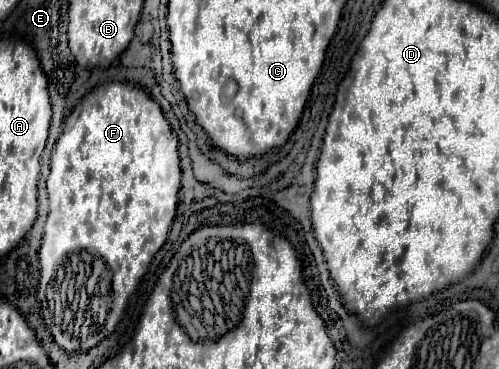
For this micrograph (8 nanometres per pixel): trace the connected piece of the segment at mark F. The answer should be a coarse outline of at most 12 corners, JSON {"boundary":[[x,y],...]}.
{"boundary":[[95,86],[51,154],[37,298],[55,342],[109,336],[163,246],[179,138]]}

